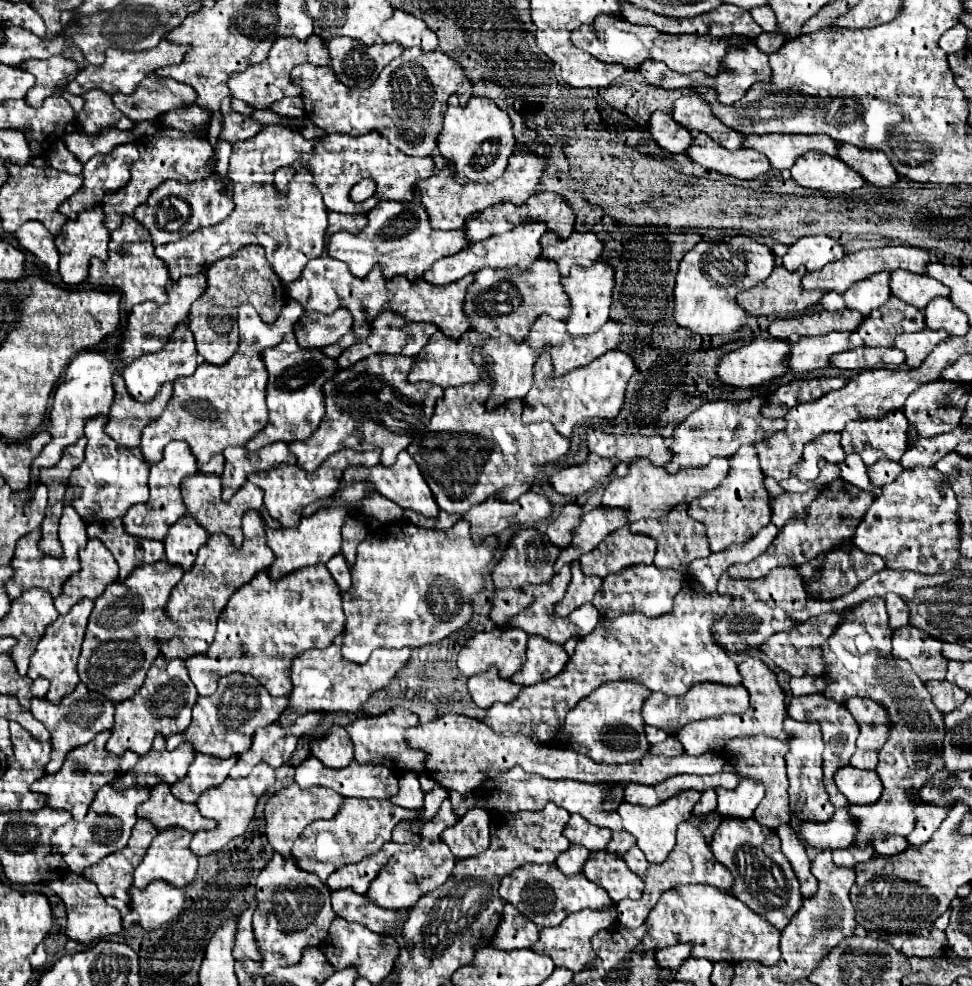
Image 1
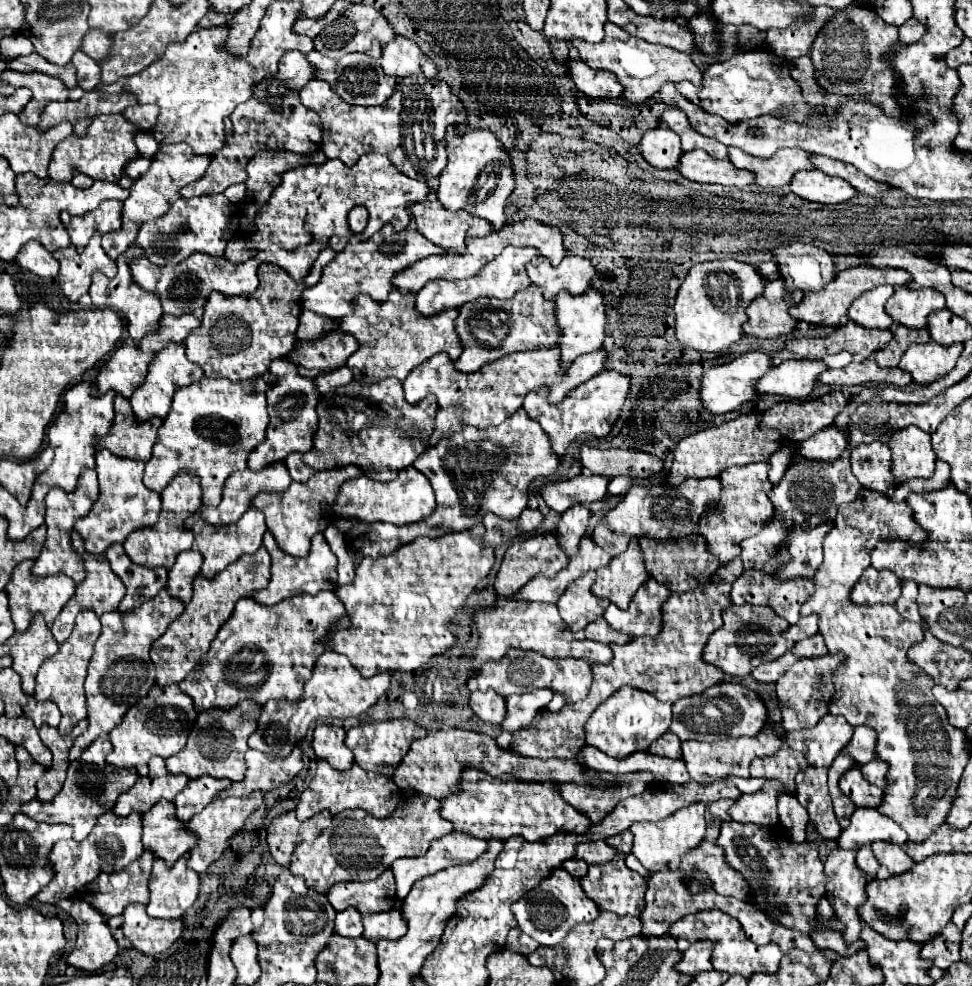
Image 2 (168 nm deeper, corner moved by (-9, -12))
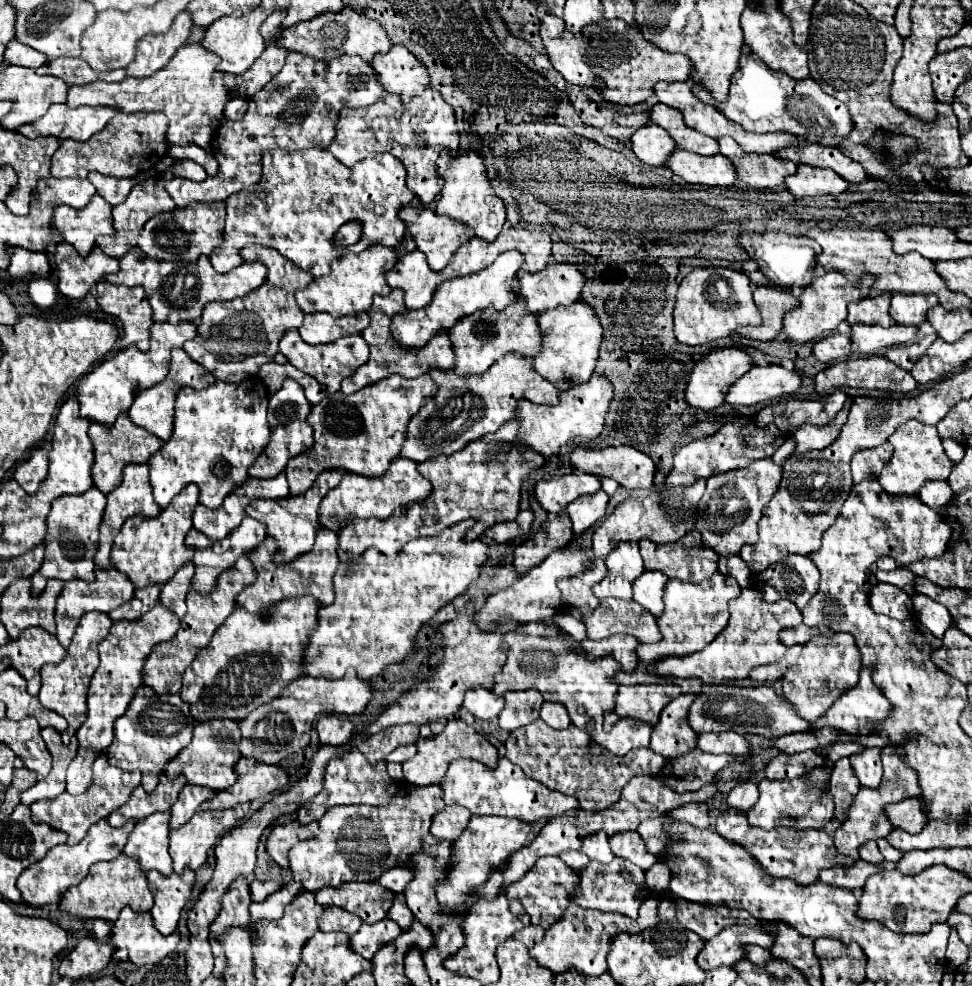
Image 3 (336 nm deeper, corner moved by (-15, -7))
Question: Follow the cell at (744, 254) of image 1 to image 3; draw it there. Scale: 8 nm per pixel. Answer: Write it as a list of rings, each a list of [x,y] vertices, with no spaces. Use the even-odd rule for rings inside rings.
[[[697,267],[693,269],[687,277],[683,277],[677,299],[675,299],[675,309],[673,309],[673,331],[679,343],[685,345],[703,345],[711,343],[717,339],[729,337],[739,325],[759,325],[759,311],[753,303],[753,289],[749,287],[749,277],[741,271],[733,269],[721,269],[721,267]]]

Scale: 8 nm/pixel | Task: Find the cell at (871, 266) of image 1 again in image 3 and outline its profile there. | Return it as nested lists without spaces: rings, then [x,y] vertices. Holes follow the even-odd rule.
[[[825,273],[823,277],[817,277],[815,281],[811,281],[811,285],[807,285],[807,289],[803,289],[801,297],[799,297],[799,307],[789,311],[783,317],[783,339],[789,341],[791,345],[803,345],[809,341],[819,341],[829,337],[837,325],[847,317],[847,305],[851,301],[861,301],[863,297],[869,295],[869,287],[873,285],[875,277],[867,275],[863,277],[863,285],[853,285],[845,279],[845,275],[841,273]]]

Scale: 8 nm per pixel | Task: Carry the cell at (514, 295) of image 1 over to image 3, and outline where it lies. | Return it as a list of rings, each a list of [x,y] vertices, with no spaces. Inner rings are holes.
[[[519,299],[507,305],[503,311],[487,309],[483,313],[475,313],[473,317],[463,317],[449,331],[451,345],[455,349],[455,373],[459,375],[475,375],[489,369],[499,357],[505,353],[517,353],[521,357],[535,357],[541,347],[541,333],[537,325],[537,315],[527,313],[525,303]]]

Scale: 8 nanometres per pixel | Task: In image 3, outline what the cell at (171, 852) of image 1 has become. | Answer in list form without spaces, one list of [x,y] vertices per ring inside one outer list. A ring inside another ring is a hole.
[[[185,869],[183,875],[161,875],[157,871],[147,873],[149,889],[155,897],[155,903],[151,907],[151,917],[159,933],[171,935],[177,929],[177,921],[181,915],[181,909],[187,905],[193,885],[195,885],[195,873],[191,869]]]

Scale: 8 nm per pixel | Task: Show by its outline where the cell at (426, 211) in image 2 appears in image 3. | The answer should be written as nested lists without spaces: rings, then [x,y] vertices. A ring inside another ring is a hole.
[[[405,207],[399,211],[399,219],[405,221],[409,235],[417,249],[427,255],[427,263],[433,271],[441,271],[451,255],[473,237],[465,225],[423,207]]]

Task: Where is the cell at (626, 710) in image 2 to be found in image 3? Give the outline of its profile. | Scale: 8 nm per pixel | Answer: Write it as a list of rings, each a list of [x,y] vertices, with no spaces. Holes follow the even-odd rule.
[[[621,685],[617,691],[617,703],[615,709],[609,711],[605,715],[605,729],[609,731],[613,727],[613,723],[617,723],[619,719],[639,719],[645,721],[649,725],[657,725],[659,721],[659,713],[663,711],[663,707],[677,697],[677,693],[671,693],[669,689],[673,689],[671,685]]]

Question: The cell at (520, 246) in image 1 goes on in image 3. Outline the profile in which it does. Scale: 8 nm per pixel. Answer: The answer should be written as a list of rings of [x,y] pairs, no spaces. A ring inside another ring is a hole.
[[[509,251],[509,253],[499,255],[493,265],[489,265],[487,269],[483,269],[479,273],[445,281],[435,291],[431,305],[427,305],[425,309],[417,309],[417,311],[403,311],[393,317],[393,321],[391,321],[393,339],[397,341],[397,345],[401,345],[405,349],[421,349],[439,331],[449,331],[463,315],[473,315],[487,307],[505,309],[509,303],[517,301],[517,297],[519,297],[517,271],[521,269],[521,265],[523,265],[523,255],[519,251]]]

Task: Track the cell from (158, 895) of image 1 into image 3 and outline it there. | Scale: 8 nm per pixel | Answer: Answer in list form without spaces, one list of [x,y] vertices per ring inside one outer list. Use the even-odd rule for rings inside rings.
[[[129,907],[121,911],[111,927],[111,945],[115,949],[127,949],[129,961],[137,967],[157,965],[177,949],[177,943],[179,933],[163,937],[155,929],[149,913],[133,913]]]

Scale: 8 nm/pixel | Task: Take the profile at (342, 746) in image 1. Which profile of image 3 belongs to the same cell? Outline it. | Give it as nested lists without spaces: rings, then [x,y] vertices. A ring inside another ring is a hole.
[[[325,715],[325,717],[319,717],[317,721],[317,733],[323,745],[333,745],[333,747],[345,745],[353,737],[353,729],[355,725],[349,719]]]

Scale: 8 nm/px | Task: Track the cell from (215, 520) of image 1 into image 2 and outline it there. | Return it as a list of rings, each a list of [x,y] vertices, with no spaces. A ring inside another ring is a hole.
[[[249,506],[249,510],[239,518],[237,524],[233,524],[233,526],[217,526],[217,528],[209,526],[197,512],[193,512],[193,514],[189,514],[189,518],[185,518],[185,528],[195,534],[195,548],[201,550],[201,554],[205,558],[201,572],[207,578],[213,578],[217,572],[225,570],[231,562],[237,562],[237,558],[241,554],[253,554],[261,546],[263,534],[267,530],[265,516],[255,506]]]

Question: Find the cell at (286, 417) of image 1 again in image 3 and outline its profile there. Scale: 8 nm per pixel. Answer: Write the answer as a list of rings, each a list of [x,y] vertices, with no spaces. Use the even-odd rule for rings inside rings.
[[[287,379],[283,387],[269,399],[269,425],[271,425],[271,441],[265,451],[257,457],[257,461],[249,469],[249,477],[257,479],[271,479],[277,477],[291,457],[299,453],[307,453],[313,445],[313,429],[307,423],[307,415],[311,413],[311,405],[303,395],[303,387],[297,385],[293,379]]]

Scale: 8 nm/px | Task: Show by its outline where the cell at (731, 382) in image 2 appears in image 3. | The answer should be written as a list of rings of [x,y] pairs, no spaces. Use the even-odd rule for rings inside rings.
[[[723,347],[723,349],[713,349],[711,353],[707,353],[705,357],[701,357],[691,375],[689,375],[689,381],[687,381],[687,387],[685,387],[685,401],[691,405],[691,407],[697,407],[697,409],[703,409],[703,411],[713,411],[715,407],[723,405],[723,393],[727,393],[727,389],[739,379],[743,377],[747,371],[751,369],[751,363],[749,363],[749,355],[741,349],[735,349],[735,347]]]

